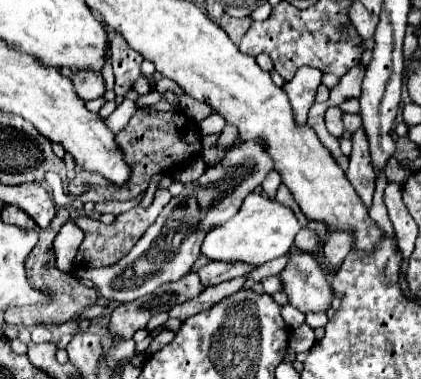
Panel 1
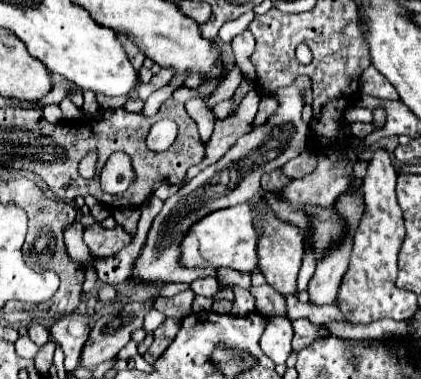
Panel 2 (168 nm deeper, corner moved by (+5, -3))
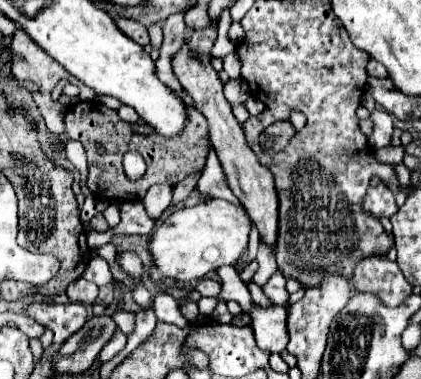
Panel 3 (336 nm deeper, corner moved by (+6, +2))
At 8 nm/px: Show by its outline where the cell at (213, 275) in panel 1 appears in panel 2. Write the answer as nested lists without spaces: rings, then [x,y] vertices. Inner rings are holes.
[[[213,276],[197,278],[195,282],[191,282],[191,290],[201,296],[215,296],[215,278]]]

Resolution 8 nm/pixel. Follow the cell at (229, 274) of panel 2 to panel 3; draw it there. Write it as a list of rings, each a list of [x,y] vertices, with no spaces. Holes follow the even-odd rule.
[[[248,283],[248,289],[250,289],[250,293],[252,293],[254,301],[256,301],[260,307],[268,309],[268,307],[272,307],[272,305],[274,305],[274,303],[264,295],[264,291],[262,291],[260,287],[256,287],[256,283]]]

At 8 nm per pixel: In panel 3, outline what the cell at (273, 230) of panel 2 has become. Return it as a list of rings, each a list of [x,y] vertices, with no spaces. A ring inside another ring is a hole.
[[[184,43],[182,49],[172,57],[172,69],[174,69],[174,75],[178,77],[178,81],[182,83],[184,91],[194,99],[194,107],[208,119],[210,141],[224,167],[230,189],[242,201],[246,213],[250,215],[252,223],[258,227],[262,239],[274,249],[274,241],[276,241],[276,233],[278,233],[278,195],[276,195],[276,187],[274,187],[274,177],[272,177],[270,169],[260,165],[258,157],[248,147],[248,141],[242,133],[242,125],[232,115],[232,107],[222,93],[224,83],[220,81],[220,75],[214,71],[214,67],[210,63],[210,55],[198,57],[188,47],[188,43]]]

